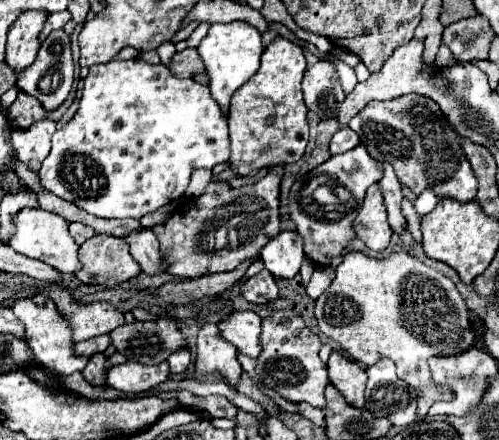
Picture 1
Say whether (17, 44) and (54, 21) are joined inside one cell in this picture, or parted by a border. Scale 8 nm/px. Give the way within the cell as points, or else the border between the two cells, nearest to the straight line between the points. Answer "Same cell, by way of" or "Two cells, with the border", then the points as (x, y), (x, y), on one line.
Two cells, with the border (41, 42), (39, 42), (40, 31), (42, 31), (43, 26), (46, 24), (46, 19), (48, 18), (49, 14)

